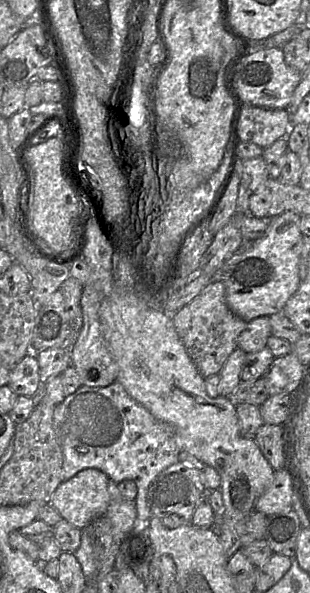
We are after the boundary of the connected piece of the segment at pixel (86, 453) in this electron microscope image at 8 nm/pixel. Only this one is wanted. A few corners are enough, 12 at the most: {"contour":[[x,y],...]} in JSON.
{"contour":[[117,381],[56,405],[62,482],[84,469],[137,487],[122,555],[140,576],[147,491],[179,461],[176,428]]}

